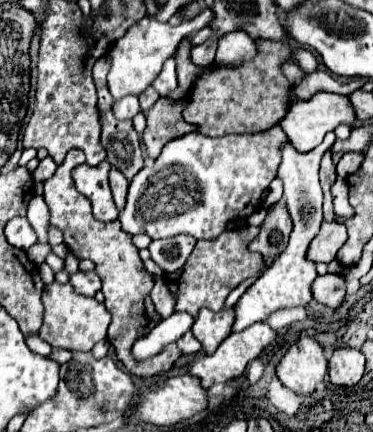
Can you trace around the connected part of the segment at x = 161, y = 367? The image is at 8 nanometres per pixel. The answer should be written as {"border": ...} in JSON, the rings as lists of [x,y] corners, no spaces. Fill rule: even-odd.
{"border":[[[71,149],[67,153],[67,157],[63,159],[63,163],[57,165],[57,171],[53,173],[53,177],[43,183],[43,197],[51,209],[51,225],[55,225],[63,231],[65,245],[79,261],[91,259],[95,263],[97,275],[101,277],[101,283],[103,283],[101,291],[105,295],[105,307],[111,313],[111,325],[109,325],[107,339],[115,347],[121,363],[127,367],[129,373],[133,373],[137,377],[155,377],[159,373],[169,371],[173,367],[175,359],[181,355],[181,351],[175,345],[171,345],[171,347],[167,347],[167,351],[161,351],[161,355],[155,355],[143,363],[131,359],[131,343],[139,335],[145,335],[147,329],[155,327],[155,323],[161,321],[161,317],[157,315],[153,301],[149,297],[153,279],[151,279],[149,271],[143,267],[143,261],[139,259],[139,253],[137,253],[139,249],[135,247],[131,233],[121,229],[119,219],[109,221],[109,223],[97,221],[91,213],[89,199],[79,195],[79,191],[75,191],[75,185],[71,179],[71,169],[83,161],[85,161],[85,153],[81,149]]]}

